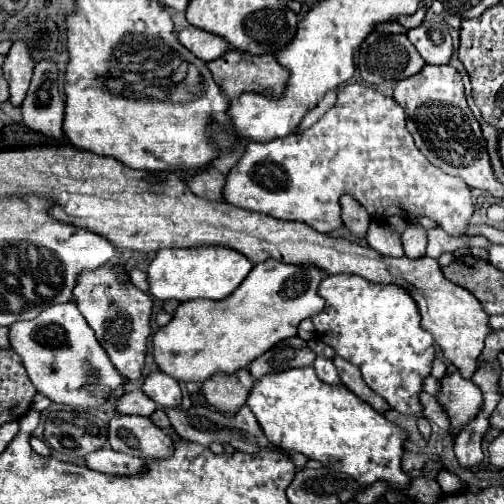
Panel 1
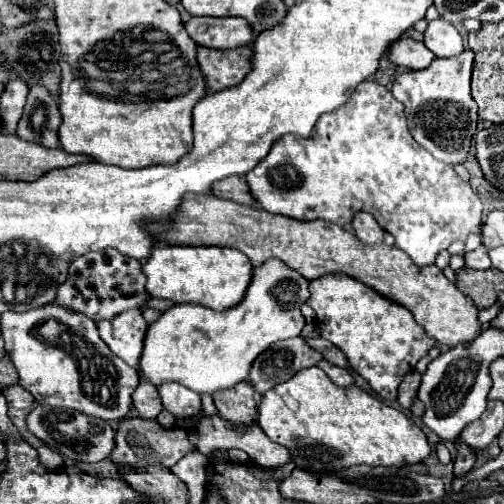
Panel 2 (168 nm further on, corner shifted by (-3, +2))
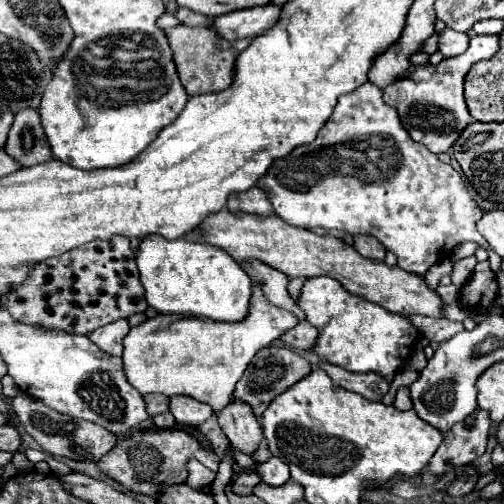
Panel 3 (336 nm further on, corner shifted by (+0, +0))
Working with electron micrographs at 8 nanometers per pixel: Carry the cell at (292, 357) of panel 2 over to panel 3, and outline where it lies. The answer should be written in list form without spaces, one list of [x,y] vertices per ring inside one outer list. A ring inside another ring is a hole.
[[[267,346],[263,350],[259,350],[253,360],[249,362],[245,374],[241,376],[241,380],[235,386],[233,392],[233,400],[241,400],[245,404],[251,406],[253,414],[257,416],[257,420],[261,420],[265,408],[279,396],[283,394],[287,388],[291,388],[293,384],[297,384],[301,378],[305,378],[311,372],[309,362],[305,358],[301,358],[299,354],[295,354],[291,348],[287,346]]]

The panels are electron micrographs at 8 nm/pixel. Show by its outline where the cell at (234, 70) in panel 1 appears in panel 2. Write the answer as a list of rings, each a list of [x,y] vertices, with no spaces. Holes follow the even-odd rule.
[[[198,46],[198,62],[210,92],[232,88],[252,72],[252,46],[234,50],[208,50]]]

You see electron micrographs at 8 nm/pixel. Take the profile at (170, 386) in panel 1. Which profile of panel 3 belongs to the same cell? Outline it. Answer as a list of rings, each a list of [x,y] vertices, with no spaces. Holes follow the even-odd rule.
[[[173,396],[171,398],[171,414],[183,426],[199,426],[201,422],[213,416],[213,408],[189,396]]]

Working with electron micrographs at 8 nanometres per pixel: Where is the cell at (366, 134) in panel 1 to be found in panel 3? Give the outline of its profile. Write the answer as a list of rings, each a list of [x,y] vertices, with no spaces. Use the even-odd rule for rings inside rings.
[[[365,82],[361,88],[341,96],[333,116],[327,120],[325,128],[321,128],[317,140],[305,144],[303,154],[297,154],[295,148],[291,156],[277,160],[277,166],[273,166],[259,184],[259,188],[267,192],[277,216],[281,216],[287,224],[341,240],[369,234],[397,256],[397,264],[403,270],[417,276],[423,276],[431,264],[443,260],[445,248],[449,248],[451,254],[455,246],[465,240],[477,242],[489,252],[489,256],[493,256],[475,228],[483,212],[467,192],[461,174],[451,164],[443,164],[425,146],[413,142],[405,128],[401,128],[397,112],[383,102],[381,94],[381,88]]]

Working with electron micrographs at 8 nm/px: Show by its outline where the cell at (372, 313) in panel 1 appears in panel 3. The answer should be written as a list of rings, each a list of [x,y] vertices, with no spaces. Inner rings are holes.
[[[315,276],[315,278],[307,278],[303,288],[301,288],[301,294],[299,294],[299,308],[305,312],[305,318],[317,328],[319,332],[319,338],[313,346],[313,354],[317,354],[323,362],[329,362],[329,364],[335,364],[335,366],[341,366],[349,372],[381,372],[387,380],[393,380],[395,372],[407,362],[409,354],[413,352],[413,346],[419,338],[419,332],[417,328],[413,328],[403,316],[399,314],[393,314],[393,312],[387,312],[385,308],[361,298],[361,296],[355,296],[355,294],[349,294],[341,288],[341,284],[337,284],[337,280],[329,278],[329,276]]]

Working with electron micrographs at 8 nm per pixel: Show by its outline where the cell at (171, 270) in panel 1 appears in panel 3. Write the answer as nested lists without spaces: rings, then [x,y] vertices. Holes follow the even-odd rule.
[[[149,234],[141,238],[141,244],[135,252],[135,264],[139,270],[139,280],[145,288],[145,300],[161,314],[187,314],[187,316],[205,316],[217,322],[241,322],[249,314],[251,286],[253,282],[245,276],[245,270],[221,248],[209,246],[203,242],[187,242],[185,238],[165,240],[163,236]]]

